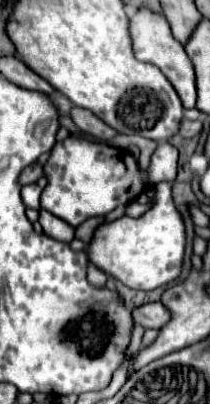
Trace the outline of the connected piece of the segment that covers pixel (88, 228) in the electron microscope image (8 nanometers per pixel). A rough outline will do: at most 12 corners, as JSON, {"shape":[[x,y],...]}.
{"shape":[[105,216],[87,219],[75,229],[75,238],[89,243]]}

